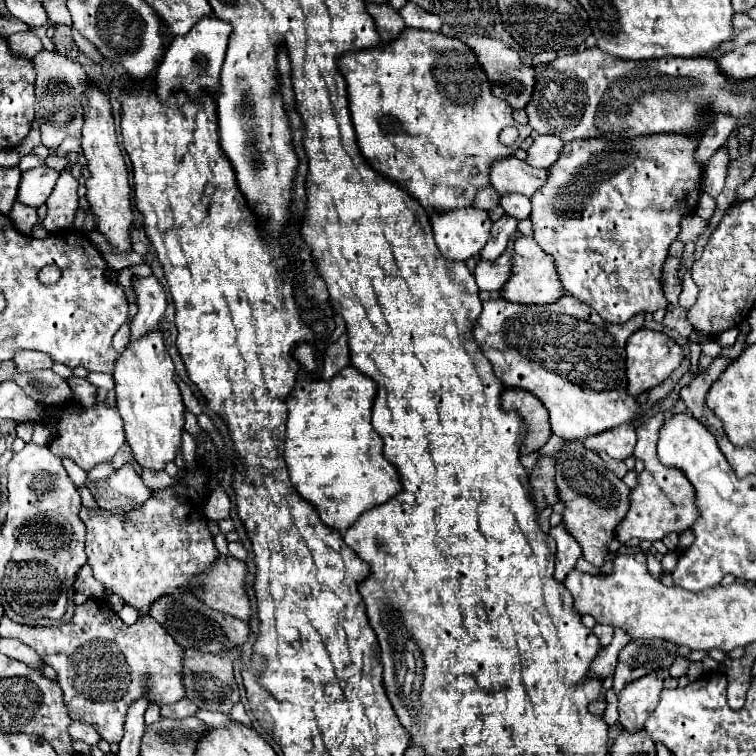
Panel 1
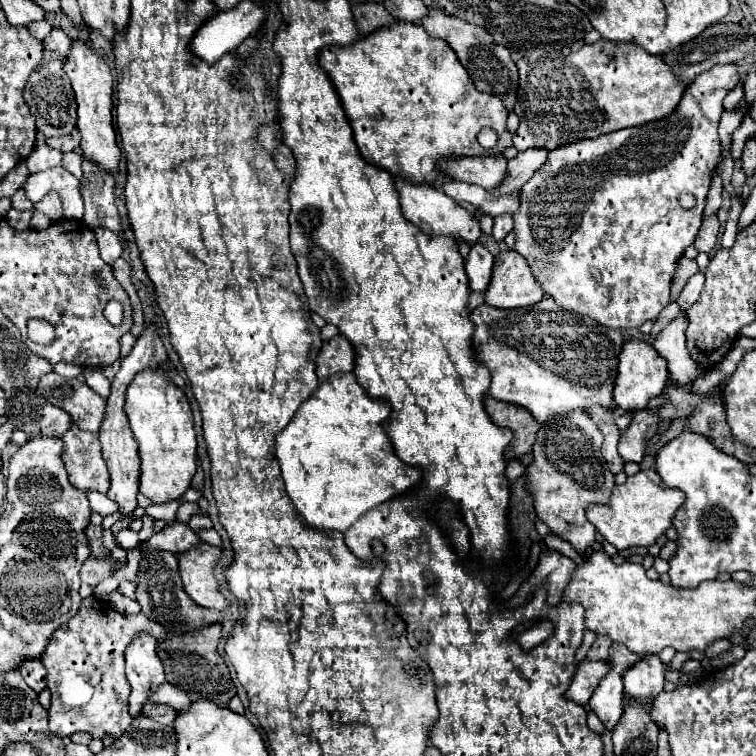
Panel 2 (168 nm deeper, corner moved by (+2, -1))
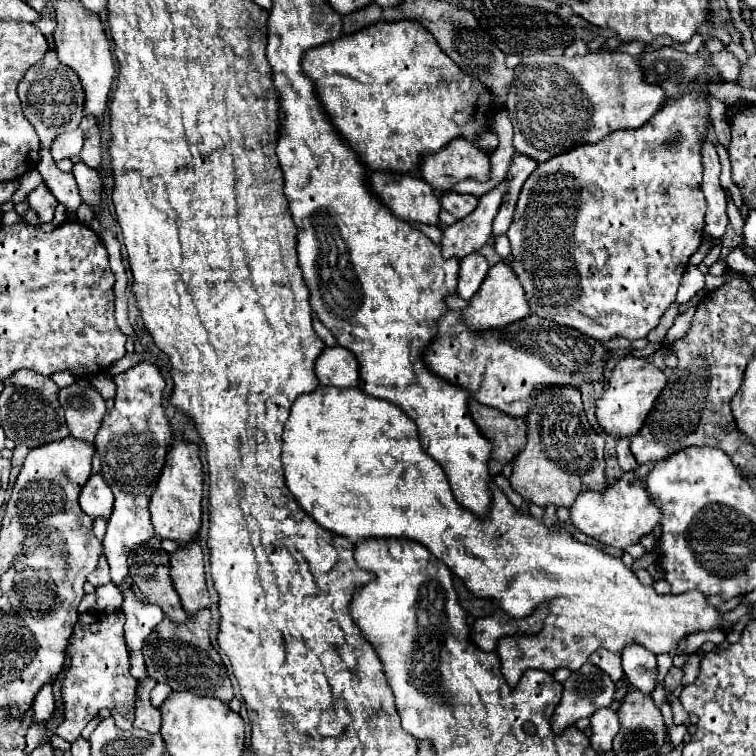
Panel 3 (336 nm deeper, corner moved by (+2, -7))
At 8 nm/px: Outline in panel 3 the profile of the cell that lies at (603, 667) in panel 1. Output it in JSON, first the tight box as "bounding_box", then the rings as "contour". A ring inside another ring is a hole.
{"bounding_box":[551,663,615,735],"contour":[[[585,663],[579,671],[573,671],[567,677],[567,681],[563,683],[563,697],[553,713],[553,719],[551,719],[553,733],[559,735],[563,729],[575,725],[575,721],[579,721],[583,717],[591,717],[597,709],[609,707],[613,701],[613,695],[615,695],[615,683],[611,681],[611,677],[605,671],[601,671],[599,667]]]}

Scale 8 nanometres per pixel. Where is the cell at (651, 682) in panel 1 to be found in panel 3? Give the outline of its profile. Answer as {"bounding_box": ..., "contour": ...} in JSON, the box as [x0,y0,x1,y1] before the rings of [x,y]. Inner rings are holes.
{"bounding_box":[621,643,657,693],"contour":[[[631,643],[621,651],[625,679],[641,693],[653,693],[657,679],[657,659],[639,643]]]}

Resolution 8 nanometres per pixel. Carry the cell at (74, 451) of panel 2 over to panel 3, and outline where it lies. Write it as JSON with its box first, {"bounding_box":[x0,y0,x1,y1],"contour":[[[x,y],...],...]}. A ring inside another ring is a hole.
{"bounding_box":[81,475,113,521],"contour":[[[91,475],[85,489],[81,491],[81,509],[89,513],[91,519],[105,519],[109,521],[113,513],[113,493],[109,485],[105,485],[103,475]]]}

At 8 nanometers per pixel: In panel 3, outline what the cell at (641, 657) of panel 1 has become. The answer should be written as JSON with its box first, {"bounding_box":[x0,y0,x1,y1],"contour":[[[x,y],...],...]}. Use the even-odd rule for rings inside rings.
{"bounding_box":[591,709,619,753],"contour":[[[599,709],[591,717],[591,729],[593,729],[593,735],[591,735],[593,749],[597,753],[611,751],[613,737],[617,735],[617,729],[619,729],[617,713],[613,709]]]}

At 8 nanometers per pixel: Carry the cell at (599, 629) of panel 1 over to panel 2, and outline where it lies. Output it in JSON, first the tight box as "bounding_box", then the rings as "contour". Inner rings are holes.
{"bounding_box":[587,635,613,661],"contour":[[[599,635],[597,639],[595,639],[595,643],[591,645],[591,649],[587,651],[587,659],[591,659],[591,661],[597,661],[597,659],[601,659],[601,661],[607,661],[609,659],[609,645],[611,645],[613,641],[607,637],[607,635]]]}

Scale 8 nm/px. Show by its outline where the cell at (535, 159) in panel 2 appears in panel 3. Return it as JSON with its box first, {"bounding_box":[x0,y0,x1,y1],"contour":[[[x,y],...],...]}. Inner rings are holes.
{"bounding_box":[441,181,505,259],"contour":[[[505,181],[497,185],[493,191],[479,199],[477,209],[465,219],[457,221],[443,231],[441,255],[443,259],[463,259],[475,251],[479,251],[487,239],[491,237],[491,223],[497,215],[497,209],[505,195]]]}

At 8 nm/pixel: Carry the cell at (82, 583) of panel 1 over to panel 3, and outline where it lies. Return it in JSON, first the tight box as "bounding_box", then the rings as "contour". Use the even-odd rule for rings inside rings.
{"bounding_box":[87,557,111,587],"contour":[[[105,557],[99,559],[97,569],[87,577],[87,581],[89,581],[93,587],[99,587],[99,585],[107,585],[107,583],[111,583],[111,577],[109,577],[109,565],[107,565],[107,559],[105,559]]]}

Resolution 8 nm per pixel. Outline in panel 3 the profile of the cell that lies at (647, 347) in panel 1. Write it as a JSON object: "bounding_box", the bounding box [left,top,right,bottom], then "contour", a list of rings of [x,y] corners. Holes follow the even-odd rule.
{"bounding_box":[597,355,665,437],"contour":[[[633,355],[623,357],[615,369],[613,375],[607,383],[607,389],[603,391],[601,399],[597,401],[597,421],[601,425],[601,429],[611,435],[611,437],[633,437],[641,431],[643,421],[647,417],[647,413],[651,411],[657,395],[661,393],[661,389],[665,387],[665,375],[651,365],[647,359],[637,359]]]}

